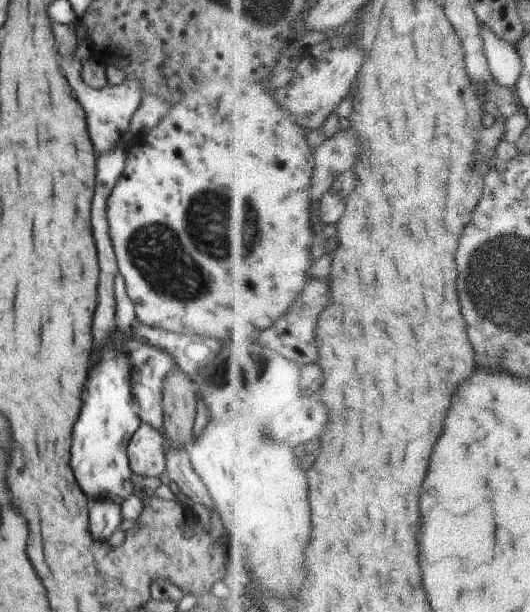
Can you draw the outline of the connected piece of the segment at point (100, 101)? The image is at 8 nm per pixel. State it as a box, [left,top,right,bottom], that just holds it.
[60,65,144,153]

